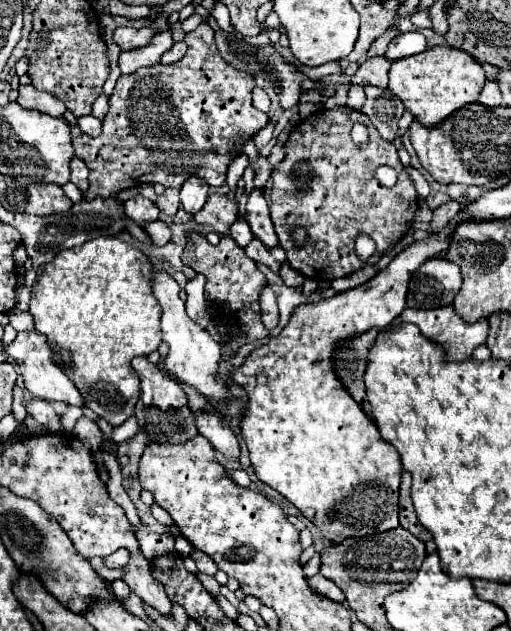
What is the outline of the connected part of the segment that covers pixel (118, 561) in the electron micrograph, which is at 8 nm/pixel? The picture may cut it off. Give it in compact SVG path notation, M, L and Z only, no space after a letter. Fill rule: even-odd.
M125 547L119 549L119 551L115 551L113 555L105 557L105 565L107 567L125 567L127 561L129 561L129 551Z

